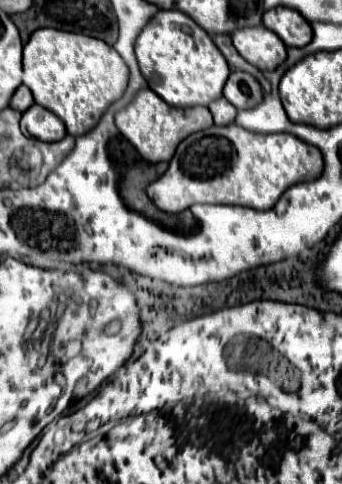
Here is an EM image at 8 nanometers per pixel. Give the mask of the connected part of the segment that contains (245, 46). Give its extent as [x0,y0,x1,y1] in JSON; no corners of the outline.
[231,26,287,72]

